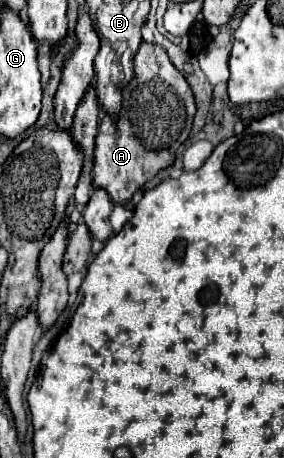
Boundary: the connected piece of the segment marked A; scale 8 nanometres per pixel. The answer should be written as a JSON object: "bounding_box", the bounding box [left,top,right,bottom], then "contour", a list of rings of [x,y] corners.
{"bounding_box":[84,41,196,243],"contour":[[[142,41],[138,53],[134,55],[134,79],[122,93],[118,121],[114,123],[108,115],[104,115],[96,137],[92,169],[92,185],[96,191],[84,209],[84,223],[88,225],[92,239],[104,243],[112,237],[112,201],[118,205],[128,203],[146,181],[154,179],[158,171],[174,163],[178,147],[188,139],[184,133],[190,133],[194,115],[196,103],[184,75],[170,63],[162,47]]]}

